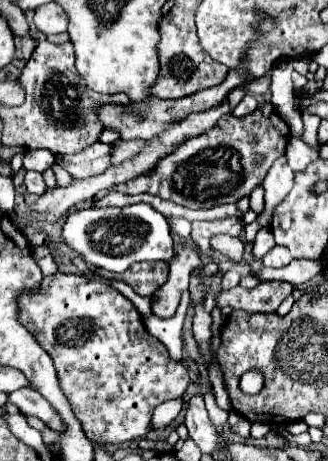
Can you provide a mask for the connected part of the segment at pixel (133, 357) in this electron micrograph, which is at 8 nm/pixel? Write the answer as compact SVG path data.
M74 273L44 277L36 291L24 291L18 297L18 321L52 357L62 393L90 441L118 445L146 437L152 431L152 411L156 405L182 397L188 387L186 367L170 359L166 347L146 331L138 309L102 279L88 279Z

